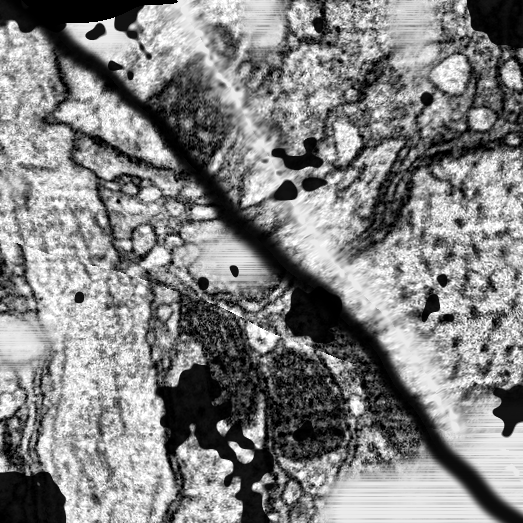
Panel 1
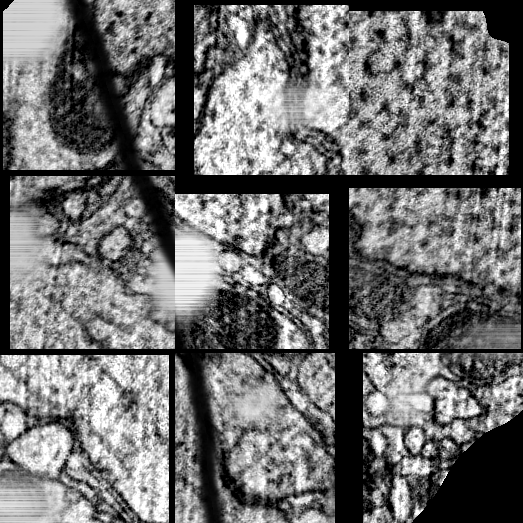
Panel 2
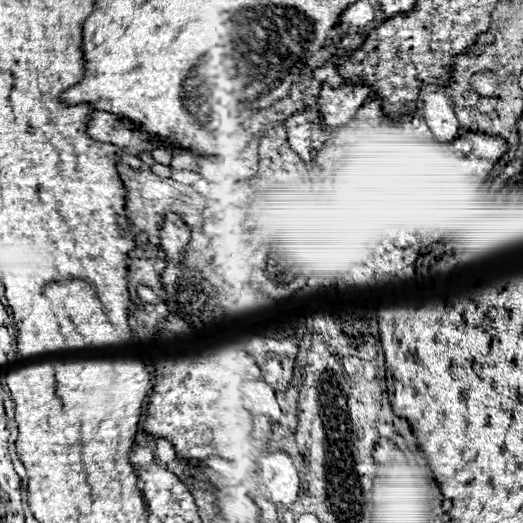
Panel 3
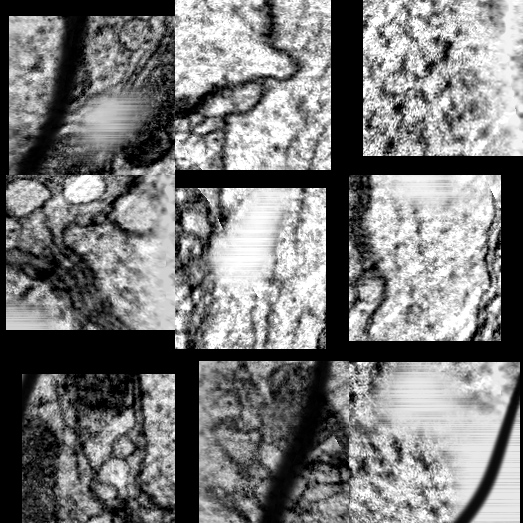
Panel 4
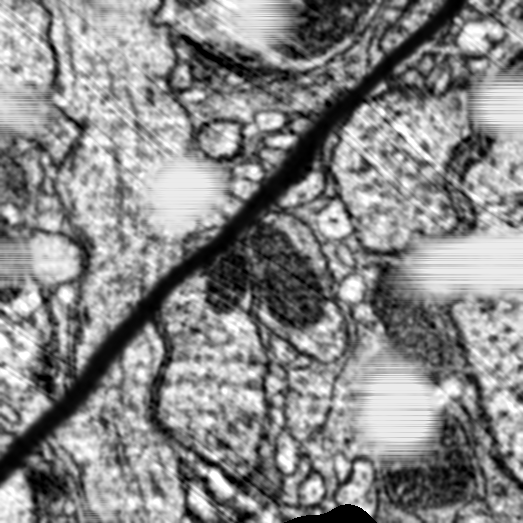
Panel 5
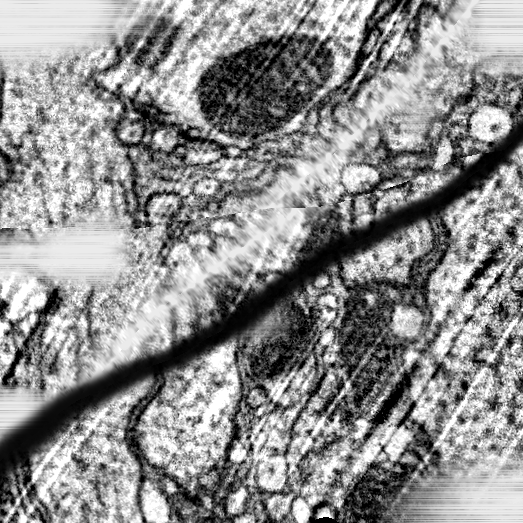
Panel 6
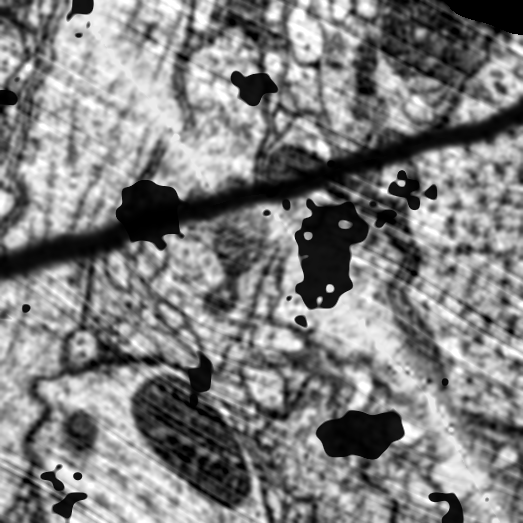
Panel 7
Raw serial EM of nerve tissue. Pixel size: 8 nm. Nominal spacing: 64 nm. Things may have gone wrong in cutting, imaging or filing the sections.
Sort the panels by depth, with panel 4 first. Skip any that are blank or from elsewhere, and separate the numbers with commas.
4, 3, 1, 7, 6, 2, 5

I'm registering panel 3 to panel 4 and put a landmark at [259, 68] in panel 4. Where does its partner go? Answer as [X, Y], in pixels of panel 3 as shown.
[80, 100]

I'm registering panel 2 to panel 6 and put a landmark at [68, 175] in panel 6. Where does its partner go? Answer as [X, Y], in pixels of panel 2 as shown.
[21, 295]

